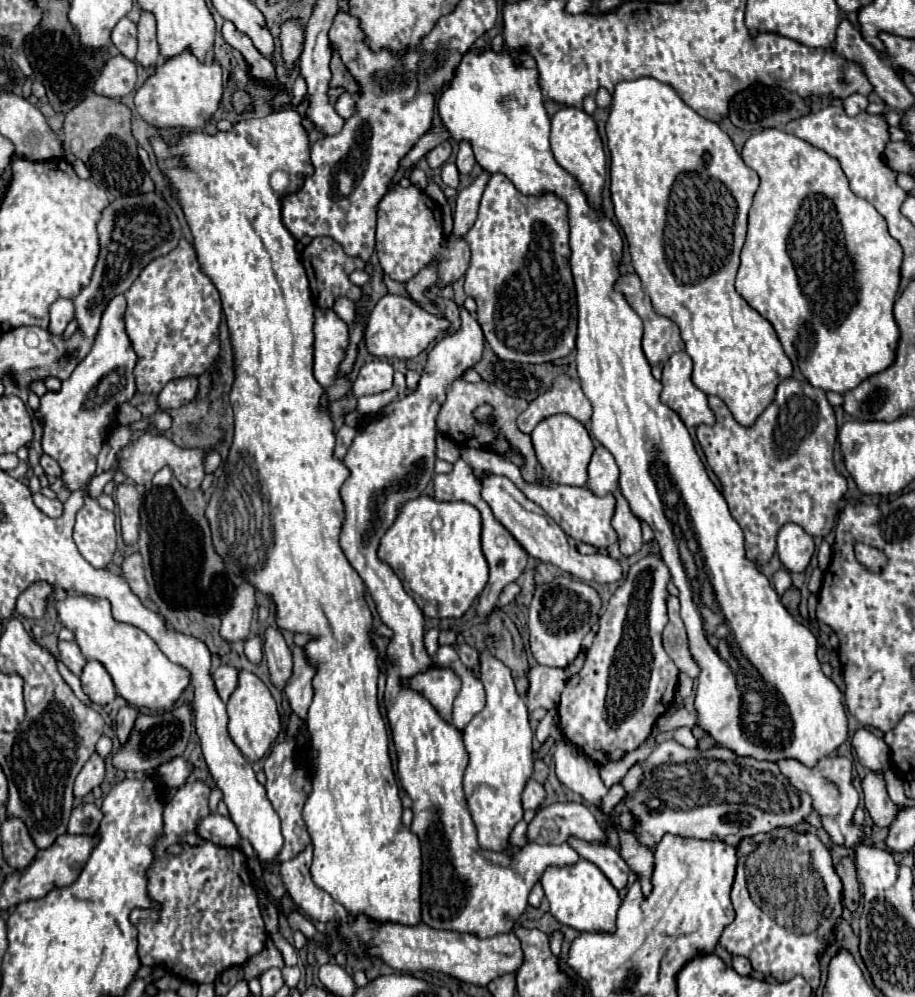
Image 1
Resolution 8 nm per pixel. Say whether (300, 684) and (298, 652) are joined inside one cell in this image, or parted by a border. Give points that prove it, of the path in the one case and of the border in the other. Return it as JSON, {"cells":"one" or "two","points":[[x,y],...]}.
{"cells":"one","points":[[303,668]]}

